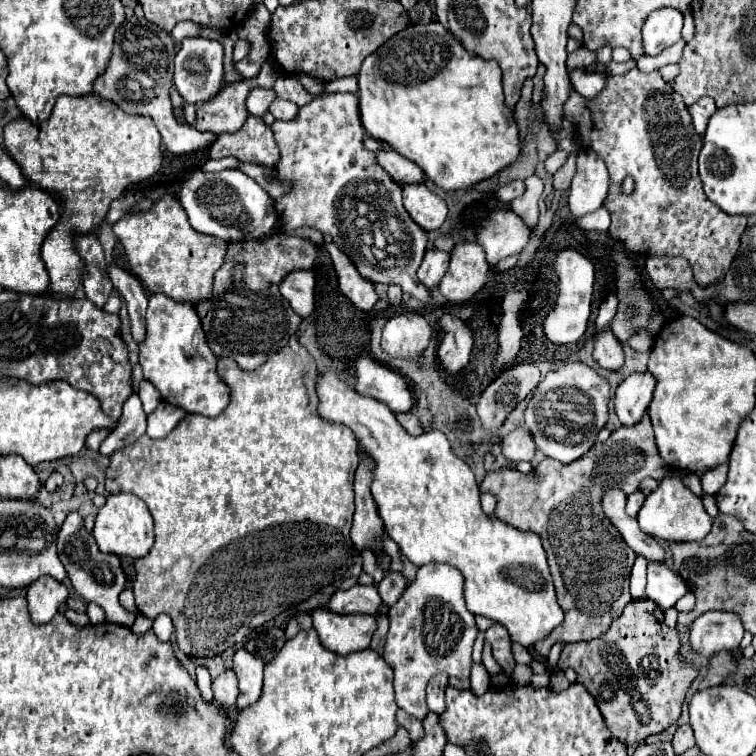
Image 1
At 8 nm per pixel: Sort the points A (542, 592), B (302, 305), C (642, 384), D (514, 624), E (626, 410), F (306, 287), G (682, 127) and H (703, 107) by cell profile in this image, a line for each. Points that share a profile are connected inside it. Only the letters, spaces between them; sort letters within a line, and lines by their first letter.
A D
B F
C E
G
H

